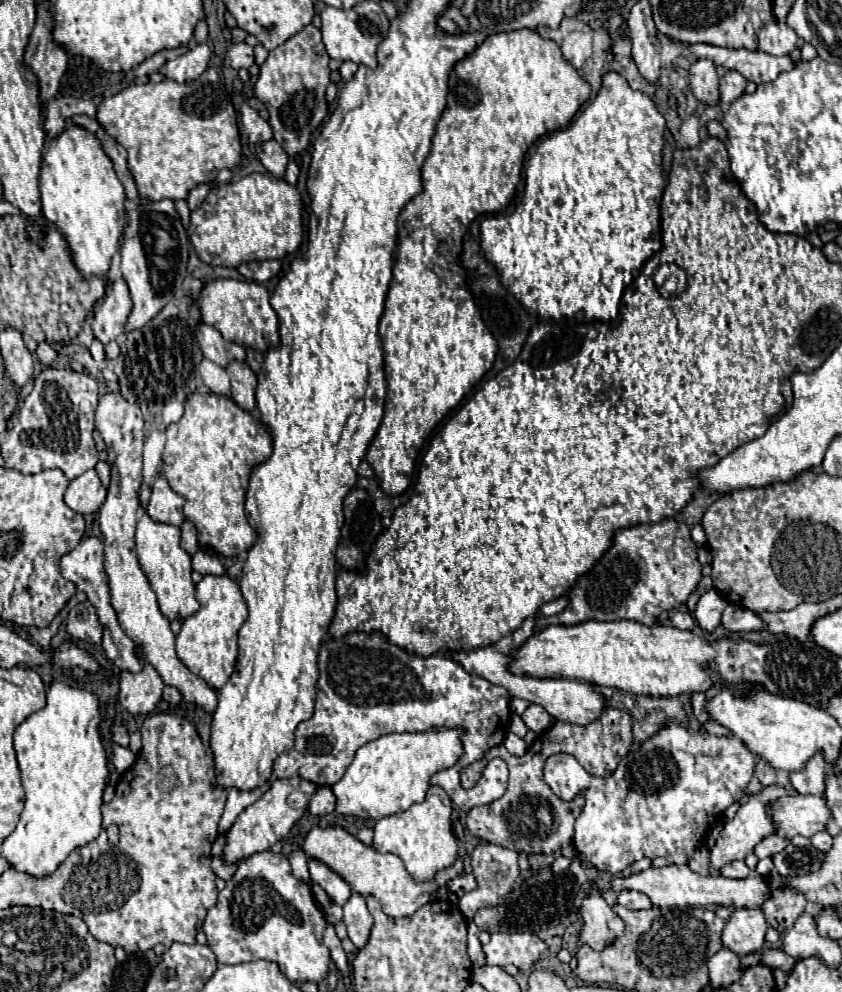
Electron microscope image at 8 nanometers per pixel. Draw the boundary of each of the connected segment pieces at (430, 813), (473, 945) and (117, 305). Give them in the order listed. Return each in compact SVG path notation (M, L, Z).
M431 786L425 802L377 820L373 848L377 852L391 852L399 856L413 882L427 882L437 872L453 866L459 856L457 838L451 830L451 810L453 806L447 792L441 786Z
M469 920L469 934L467 934L467 940L469 940L467 952L469 952L469 958L471 958L473 966L475 966L475 968L483 966L483 964L485 964L485 962L483 962L483 960L485 960L485 954L483 954L481 942L479 942L479 938L477 938L477 926L475 926L473 920Z
M117 278L107 290L99 308L95 310L95 318L91 324L93 334L101 344L109 344L121 332L125 332L129 308L133 308L133 302L129 300L129 290L125 288L125 280Z

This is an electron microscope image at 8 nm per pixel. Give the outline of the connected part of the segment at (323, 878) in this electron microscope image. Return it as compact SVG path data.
M309 860L309 872L313 882L319 884L335 904L343 906L349 900L351 886L333 870L329 870L325 864L321 864L319 860Z

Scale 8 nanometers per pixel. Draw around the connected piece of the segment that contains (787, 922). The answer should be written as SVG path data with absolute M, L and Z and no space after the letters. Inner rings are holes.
M781 886L781 888L773 888L769 894L769 900L761 906L769 926L773 926L779 932L787 932L797 916L801 916L801 912L807 906L807 898L789 886Z

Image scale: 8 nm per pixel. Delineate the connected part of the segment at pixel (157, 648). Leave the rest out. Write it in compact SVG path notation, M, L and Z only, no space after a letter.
M107 392L99 398L95 410L95 428L107 444L111 464L111 484L107 498L99 510L99 528L105 544L105 572L109 578L111 606L117 612L117 620L125 634L139 646L145 662L149 662L169 686L175 686L183 698L191 704L201 706L213 714L217 708L217 692L209 688L197 674L193 674L175 652L175 636L169 628L169 620L159 612L155 592L151 590L135 556L135 526L139 510L139 488L143 482L143 416L137 404L129 404L121 394Z

